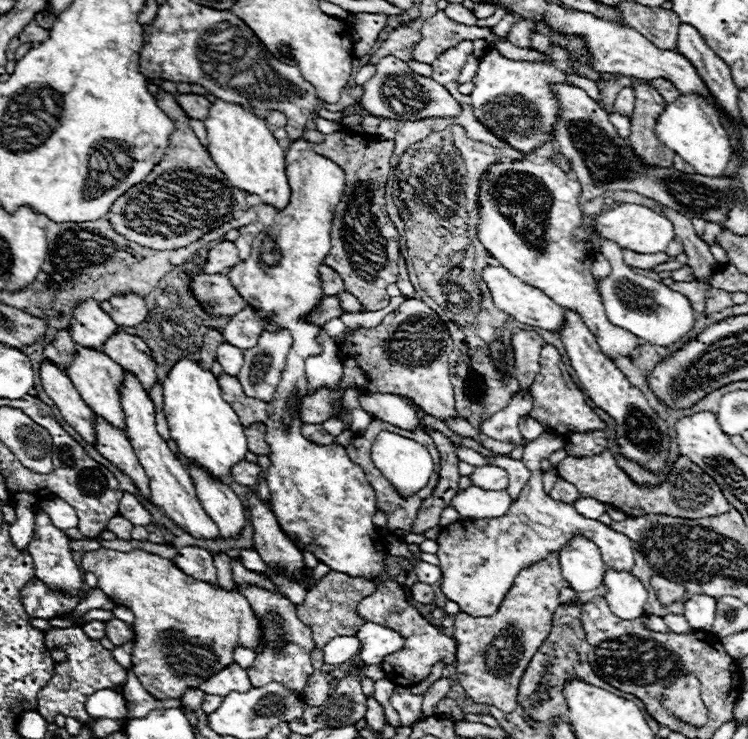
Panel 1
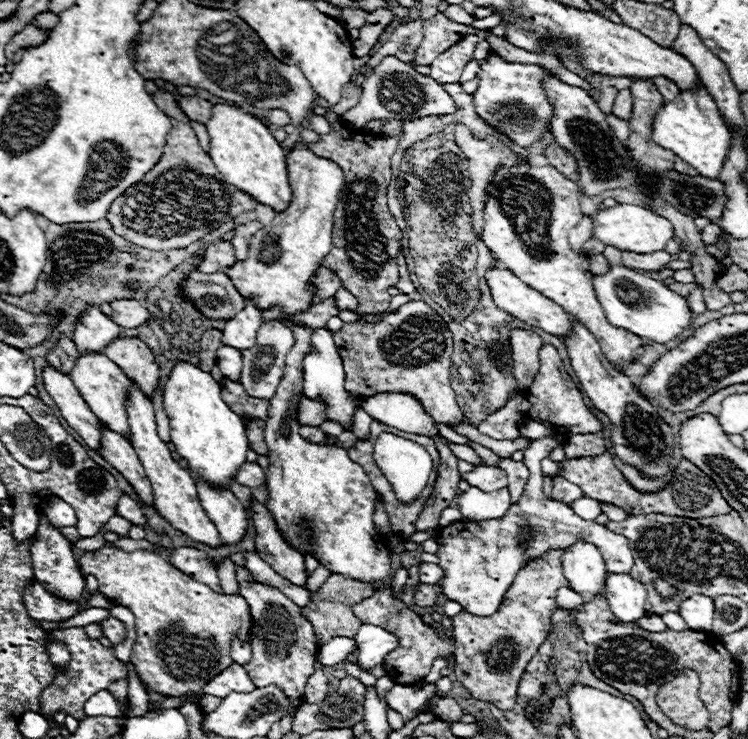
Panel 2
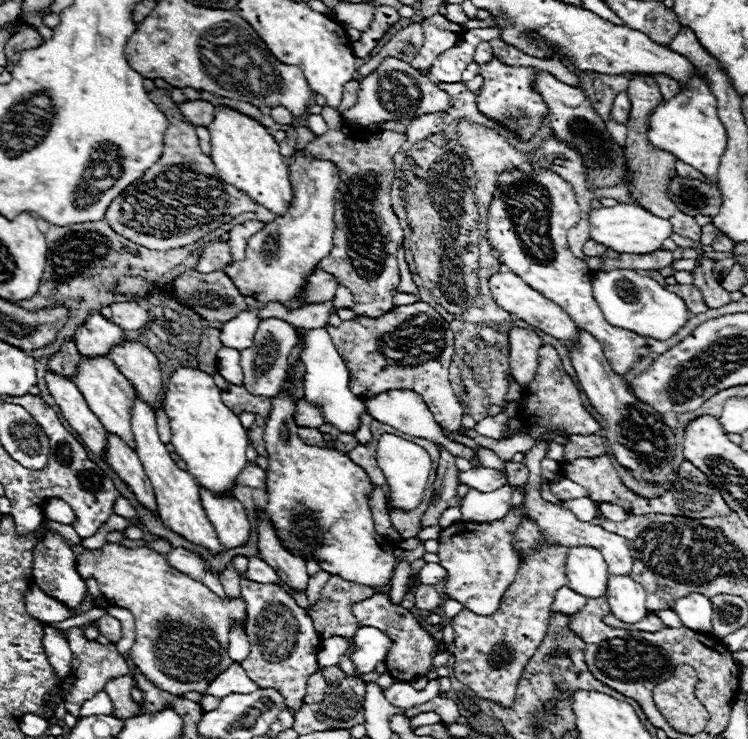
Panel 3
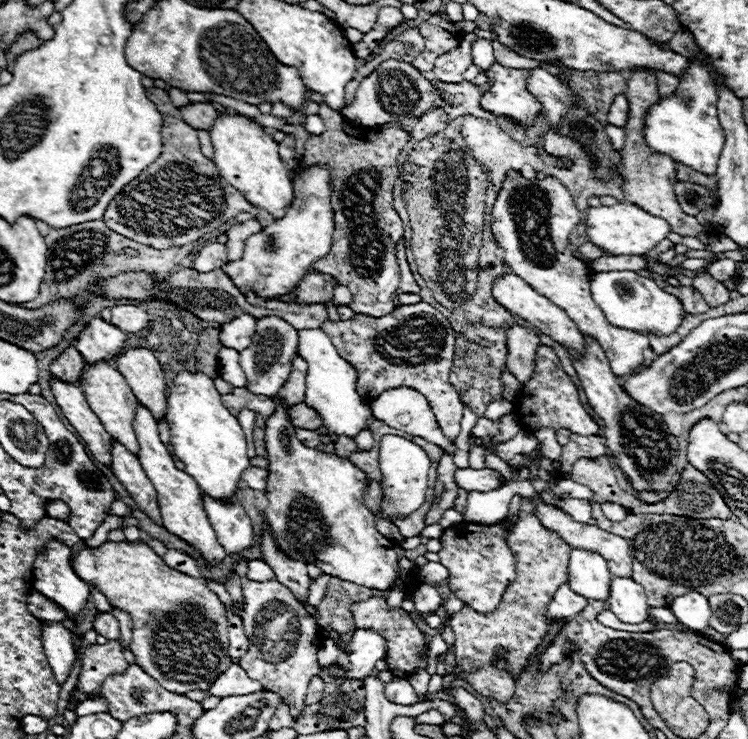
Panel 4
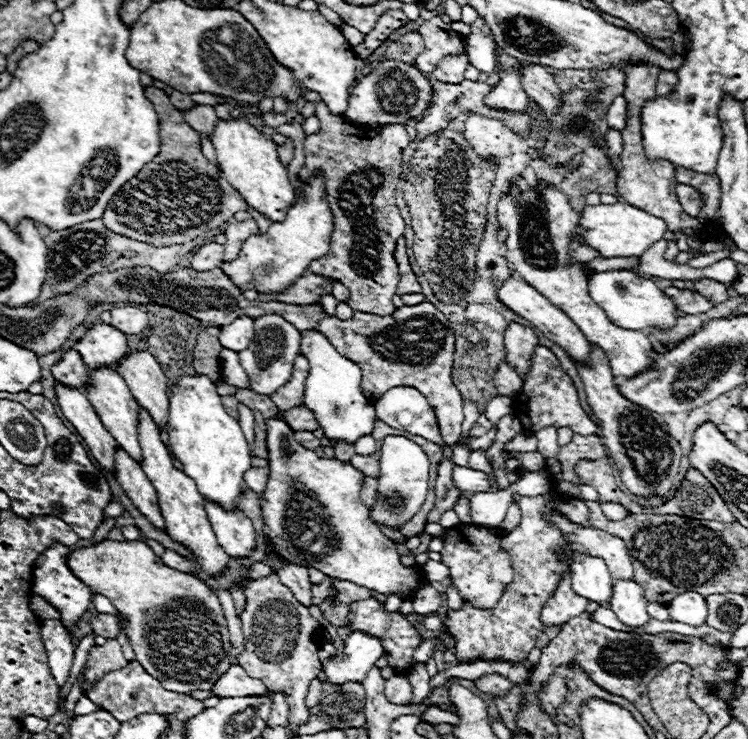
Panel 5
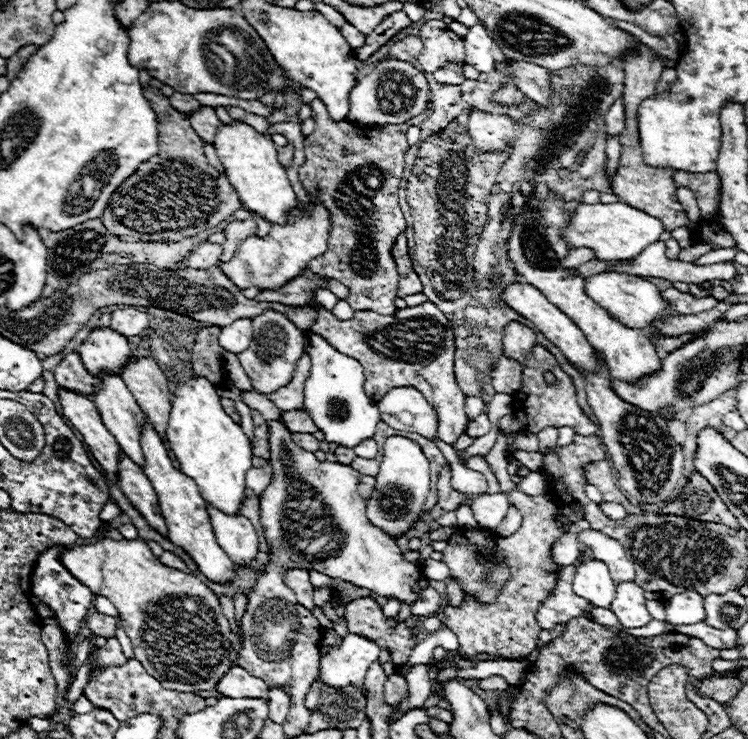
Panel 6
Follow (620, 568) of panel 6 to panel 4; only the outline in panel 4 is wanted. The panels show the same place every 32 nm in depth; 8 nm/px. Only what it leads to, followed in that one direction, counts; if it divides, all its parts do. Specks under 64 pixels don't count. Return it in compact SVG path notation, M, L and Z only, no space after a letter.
M540 504L536 514L540 514L540 522L544 522L544 526L548 526L550 530L556 530L560 534L560 538L572 546L572 548L582 548L582 550L590 550L590 552L596 552L600 554L606 564L608 564L608 570L612 574L612 578L632 578L632 556L630 556L630 550L628 550L628 544L624 542L624 538L620 536L614 536L614 534L608 534L604 530L600 530L598 526L590 526L590 524L580 524L580 522L574 522L566 512L550 506L550 504Z

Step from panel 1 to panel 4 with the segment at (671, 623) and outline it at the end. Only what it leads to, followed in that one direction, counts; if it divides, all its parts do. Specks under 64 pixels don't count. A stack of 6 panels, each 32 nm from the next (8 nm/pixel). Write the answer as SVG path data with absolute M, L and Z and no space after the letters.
M648 606L648 614L660 622L672 622L676 624L676 618L672 618L672 612L668 608L654 608L654 606Z

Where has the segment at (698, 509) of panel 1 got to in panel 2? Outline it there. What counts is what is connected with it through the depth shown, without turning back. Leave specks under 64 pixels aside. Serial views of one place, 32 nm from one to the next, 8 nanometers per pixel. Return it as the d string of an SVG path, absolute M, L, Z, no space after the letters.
M608 452L600 454L600 456L594 456L594 458L574 458L574 460L562 460L560 462L560 476L568 478L570 482L576 482L582 490L584 490L584 496L588 498L594 498L598 502L608 502L608 504L614 504L614 506L620 506L626 514L668 514L668 516L684 516L684 518L708 518L708 516L722 516L722 514L728 514L732 508L728 506L728 502L722 498L720 490L716 490L716 484L700 470L696 468L692 462L688 462L686 458L678 464L678 468L674 470L674 478L672 482L658 494L640 494L636 492L634 488L628 486L628 482L622 478L622 474L616 470L616 466L612 464L612 456Z

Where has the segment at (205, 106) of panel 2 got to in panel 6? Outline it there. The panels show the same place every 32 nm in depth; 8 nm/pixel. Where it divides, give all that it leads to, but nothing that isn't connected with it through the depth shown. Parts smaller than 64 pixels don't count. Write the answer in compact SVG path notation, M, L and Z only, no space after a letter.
M204 108L204 110L188 116L188 120L192 122L192 128L196 130L196 134L198 134L204 142L214 144L214 136L216 136L218 126L220 126L220 120L218 120L214 108Z

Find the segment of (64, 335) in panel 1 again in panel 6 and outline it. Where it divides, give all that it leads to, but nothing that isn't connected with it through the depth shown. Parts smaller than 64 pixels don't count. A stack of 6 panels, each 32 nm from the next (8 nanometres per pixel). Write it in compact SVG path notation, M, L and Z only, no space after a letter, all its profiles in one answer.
M76 352L68 354L60 362L60 366L56 366L54 376L56 376L56 384L60 388L78 392L80 396L90 396L90 394L94 394L98 390L96 380L88 374L88 370L84 368L84 364L82 364L82 360L78 358Z

